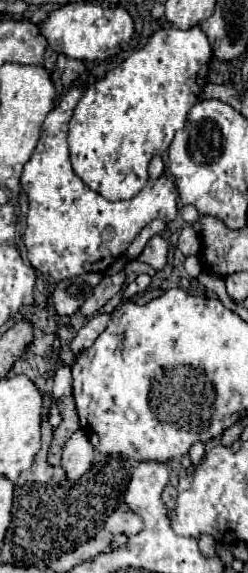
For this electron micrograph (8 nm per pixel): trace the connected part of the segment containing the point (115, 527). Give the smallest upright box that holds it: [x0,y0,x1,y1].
[104,509,144,535]

